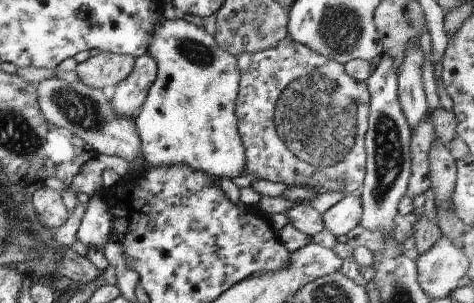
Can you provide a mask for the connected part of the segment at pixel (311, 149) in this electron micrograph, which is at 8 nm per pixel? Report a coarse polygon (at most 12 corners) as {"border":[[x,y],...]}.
{"border":[[290,37],[237,59],[244,174],[358,193],[366,82]]}

